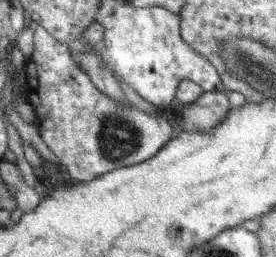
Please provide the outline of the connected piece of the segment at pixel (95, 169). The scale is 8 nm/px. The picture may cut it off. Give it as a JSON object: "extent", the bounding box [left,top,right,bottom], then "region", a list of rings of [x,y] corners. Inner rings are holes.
{"extent":[25,25,172,182],"region":[[[36,25],[34,29],[33,36],[34,50],[32,51],[31,56],[28,56],[25,61],[25,71],[26,71],[26,98],[29,100],[29,103],[33,106],[33,109],[36,113],[36,126],[38,128],[42,142],[49,147],[49,149],[58,157],[59,164],[66,167],[68,175],[73,179],[73,182],[90,182],[96,180],[96,177],[103,176],[106,173],[115,171],[120,168],[128,168],[131,165],[136,165],[143,163],[144,161],[151,160],[152,157],[155,157],[160,149],[164,147],[164,143],[170,139],[170,133],[172,133],[172,123],[158,111],[157,115],[150,115],[136,107],[131,102],[116,102],[104,95],[104,92],[96,88],[95,82],[90,78],[90,75],[78,64],[71,53],[71,50],[67,48],[60,41],[56,41],[55,37],[52,37],[51,33],[44,29],[42,25]]]}

